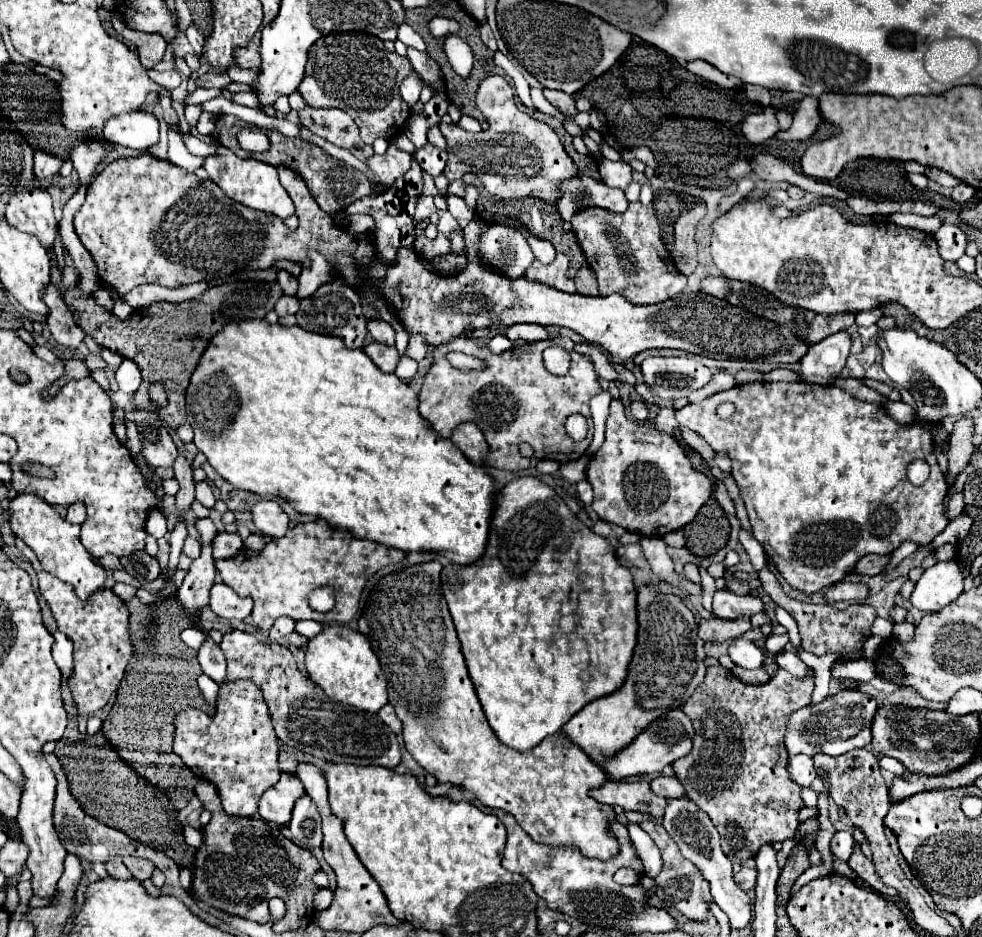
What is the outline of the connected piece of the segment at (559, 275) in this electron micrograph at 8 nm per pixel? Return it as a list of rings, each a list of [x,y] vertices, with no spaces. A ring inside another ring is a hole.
[[[557,254],[555,262],[553,264],[547,264],[547,266],[541,264],[539,260],[535,260],[533,266],[525,272],[525,278],[531,280],[531,282],[547,284],[547,286],[551,286],[555,290],[573,294],[575,292],[575,284],[567,276],[567,266],[569,266],[569,260],[567,260],[565,254]]]

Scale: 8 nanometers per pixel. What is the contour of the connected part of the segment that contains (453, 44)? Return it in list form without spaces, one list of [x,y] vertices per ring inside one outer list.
[[[453,34],[444,39],[443,49],[455,74],[459,74],[463,80],[467,80],[471,76],[473,62],[475,62],[469,45],[459,36]]]

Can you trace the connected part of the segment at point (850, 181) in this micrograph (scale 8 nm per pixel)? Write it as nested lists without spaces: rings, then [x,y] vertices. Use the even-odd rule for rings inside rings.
[[[859,158],[859,160],[847,164],[845,170],[841,172],[841,176],[833,184],[851,196],[865,196],[871,200],[930,201],[932,203],[939,203],[940,200],[939,194],[937,195],[933,191],[921,191],[917,190],[915,186],[911,186],[911,182],[907,180],[907,172],[903,170],[903,162],[899,162],[899,160]]]

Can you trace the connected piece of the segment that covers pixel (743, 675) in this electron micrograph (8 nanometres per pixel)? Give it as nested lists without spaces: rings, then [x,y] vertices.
[[[735,666],[735,668],[733,668],[733,674],[735,674],[739,680],[745,680],[747,684],[763,684],[763,682],[765,682],[765,670],[763,670],[763,668],[745,670],[745,668]]]

